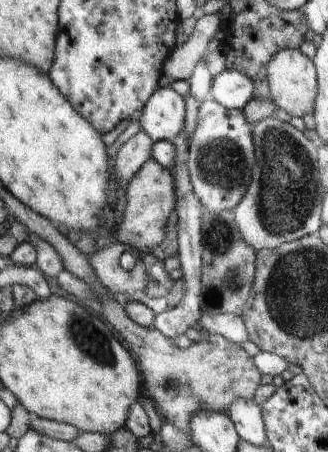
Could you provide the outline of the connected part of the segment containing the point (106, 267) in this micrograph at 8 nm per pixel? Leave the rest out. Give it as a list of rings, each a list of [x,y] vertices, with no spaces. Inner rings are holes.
[[[121,242],[109,245],[92,253],[88,257],[95,275],[99,278],[100,285],[117,295],[127,295],[133,299],[138,291],[145,291],[148,281],[148,273],[143,265],[143,260],[136,254],[136,263],[133,269],[125,270],[119,264],[119,258],[125,252],[133,252]]]

